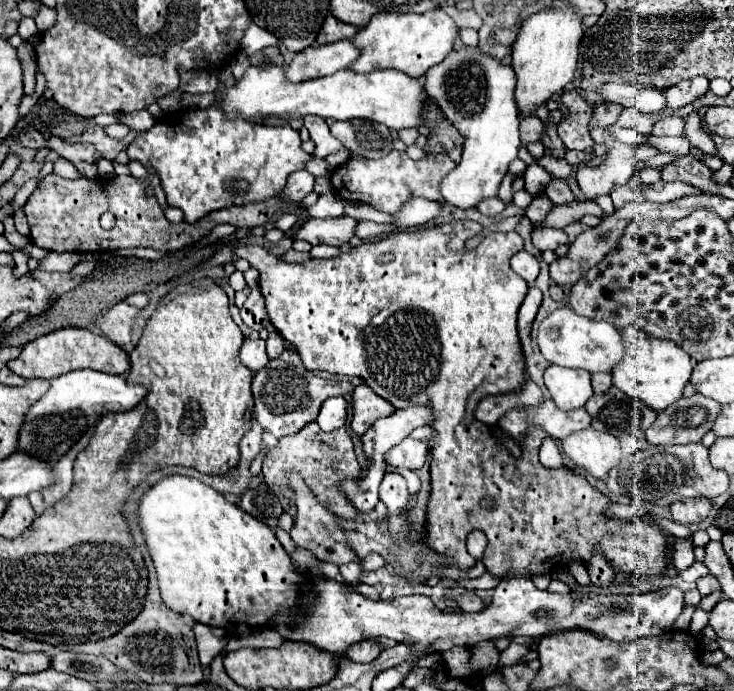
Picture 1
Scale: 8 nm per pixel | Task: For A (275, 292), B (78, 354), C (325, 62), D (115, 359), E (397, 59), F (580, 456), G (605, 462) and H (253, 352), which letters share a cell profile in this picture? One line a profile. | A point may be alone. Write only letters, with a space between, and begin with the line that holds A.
A
B D
C
E
F G
H

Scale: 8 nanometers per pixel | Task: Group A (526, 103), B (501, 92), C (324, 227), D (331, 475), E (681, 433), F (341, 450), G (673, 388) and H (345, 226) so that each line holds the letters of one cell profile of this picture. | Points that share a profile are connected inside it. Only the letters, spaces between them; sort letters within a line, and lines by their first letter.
A
B
C H
D F
E
G

